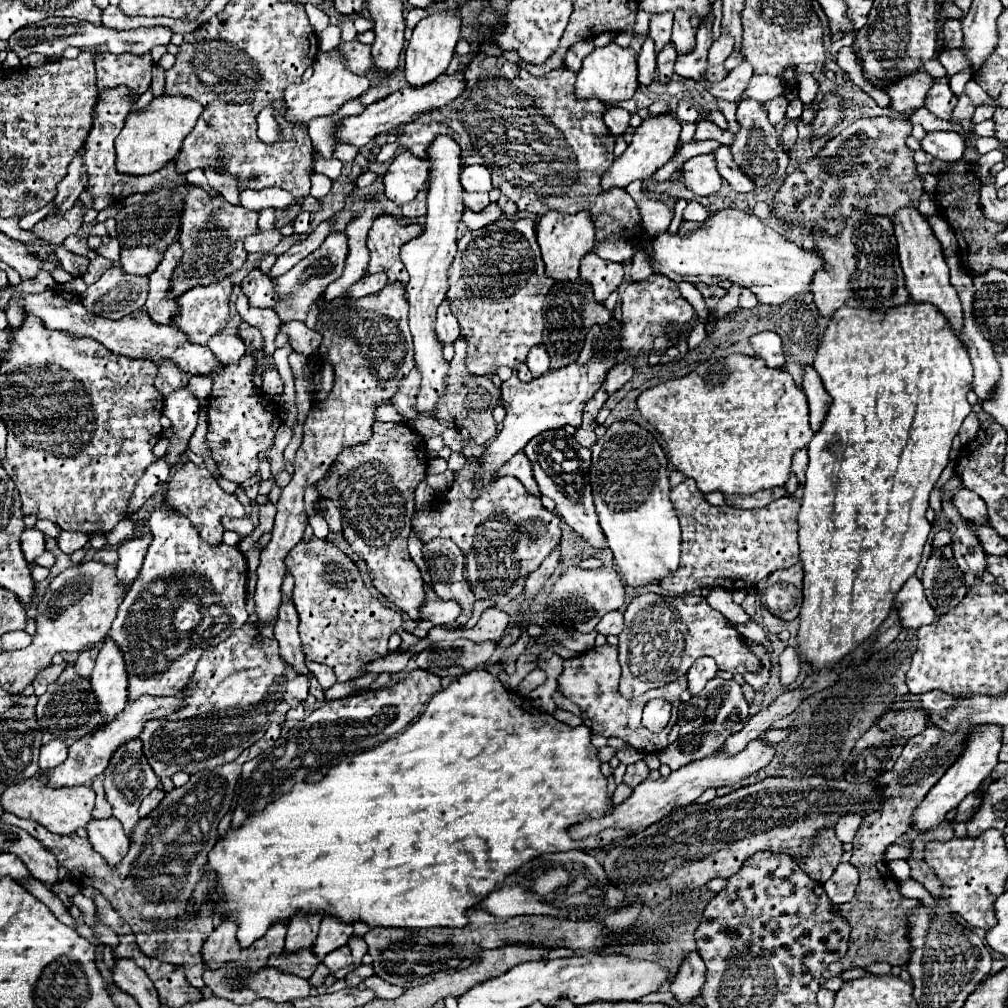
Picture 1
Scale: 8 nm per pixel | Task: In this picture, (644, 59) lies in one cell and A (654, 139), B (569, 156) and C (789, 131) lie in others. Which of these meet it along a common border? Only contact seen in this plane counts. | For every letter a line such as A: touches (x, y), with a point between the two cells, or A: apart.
A: apart
B: apart
C: apart

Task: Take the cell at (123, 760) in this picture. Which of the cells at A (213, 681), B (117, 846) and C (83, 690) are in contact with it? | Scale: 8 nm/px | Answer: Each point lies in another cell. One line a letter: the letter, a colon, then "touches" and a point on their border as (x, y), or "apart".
A: touches (147, 759)
B: touches (121, 826)
C: apart

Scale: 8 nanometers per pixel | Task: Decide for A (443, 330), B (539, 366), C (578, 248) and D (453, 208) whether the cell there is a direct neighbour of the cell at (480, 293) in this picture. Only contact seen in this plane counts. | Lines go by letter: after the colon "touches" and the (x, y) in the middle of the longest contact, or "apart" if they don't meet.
A: touches (454, 315)
B: touches (530, 350)
C: touches (541, 255)
D: touches (448, 269)

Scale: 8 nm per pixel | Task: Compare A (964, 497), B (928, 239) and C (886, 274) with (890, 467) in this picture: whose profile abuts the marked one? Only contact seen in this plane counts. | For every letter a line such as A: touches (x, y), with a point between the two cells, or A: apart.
A: apart
B: touches (939, 312)
C: touches (867, 309)

